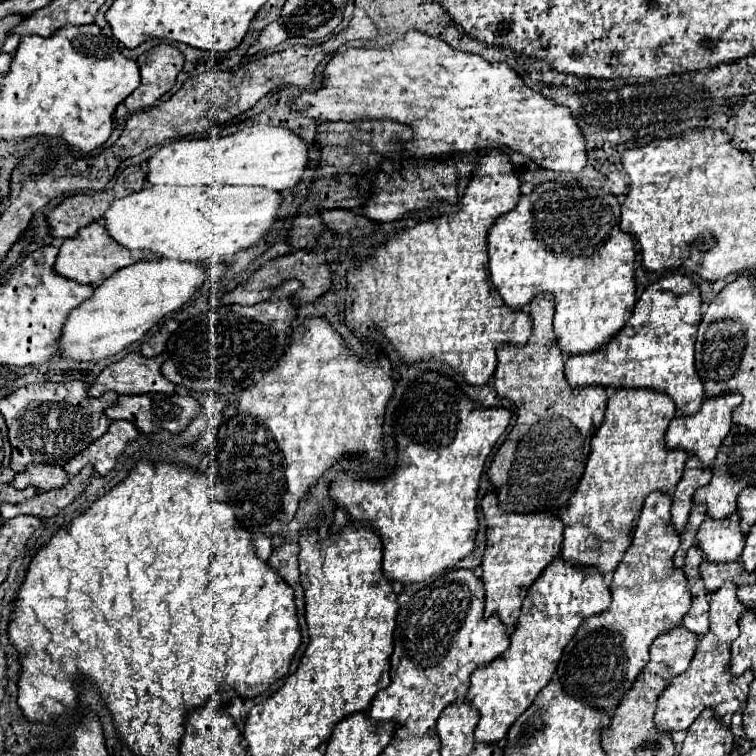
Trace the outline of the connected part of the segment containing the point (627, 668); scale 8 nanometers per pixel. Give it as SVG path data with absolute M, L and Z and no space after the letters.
M653 492L645 500L641 516L633 532L633 542L627 548L621 560L621 566L613 574L611 606L599 616L593 616L579 626L577 634L565 646L559 666L557 666L557 680L561 682L565 692L597 710L603 710L605 714L609 714L609 718L617 710L621 696L625 696L625 692L633 686L633 680L641 674L641 668L645 668L645 664L649 662L649 646L653 644L653 640L659 634L665 634L671 628L679 626L691 604L691 594L685 586L685 574L683 570L673 568L673 554L679 548L679 534L671 526L669 508L671 508L669 494Z

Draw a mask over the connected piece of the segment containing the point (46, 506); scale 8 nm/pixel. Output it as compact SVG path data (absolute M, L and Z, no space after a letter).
M87 464L77 476L69 478L69 482L63 488L39 492L33 500L25 500L21 504L3 504L1 518L11 520L19 514L29 514L29 516L37 516L37 518L51 518L51 516L59 514L61 510L65 510L77 496L81 496L85 492L85 488L89 486L91 478L93 478L93 468L89 468L89 464Z

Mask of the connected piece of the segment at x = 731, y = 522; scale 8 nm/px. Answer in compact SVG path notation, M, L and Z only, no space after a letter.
M737 514L725 520L705 518L697 532L697 546L701 548L703 558L715 564L739 560L745 546L745 536L741 536Z

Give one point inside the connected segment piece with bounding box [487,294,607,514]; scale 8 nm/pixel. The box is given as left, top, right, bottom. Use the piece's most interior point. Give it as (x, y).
(538, 467)

